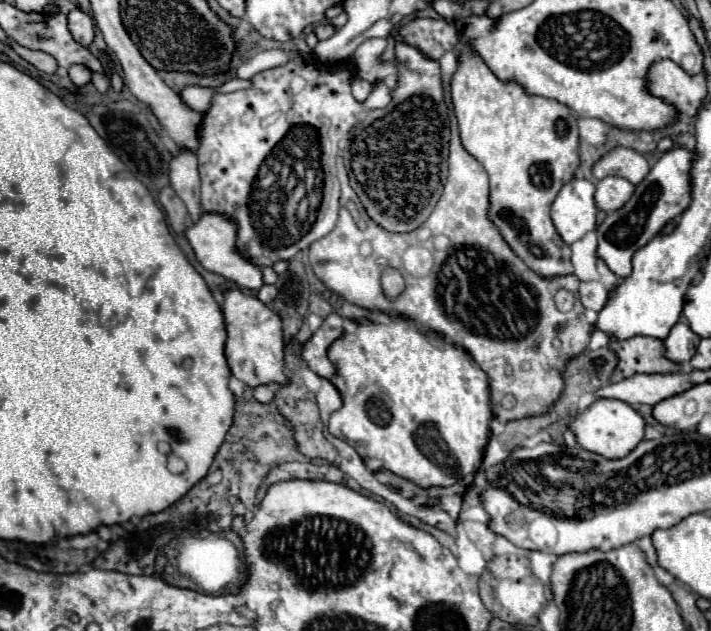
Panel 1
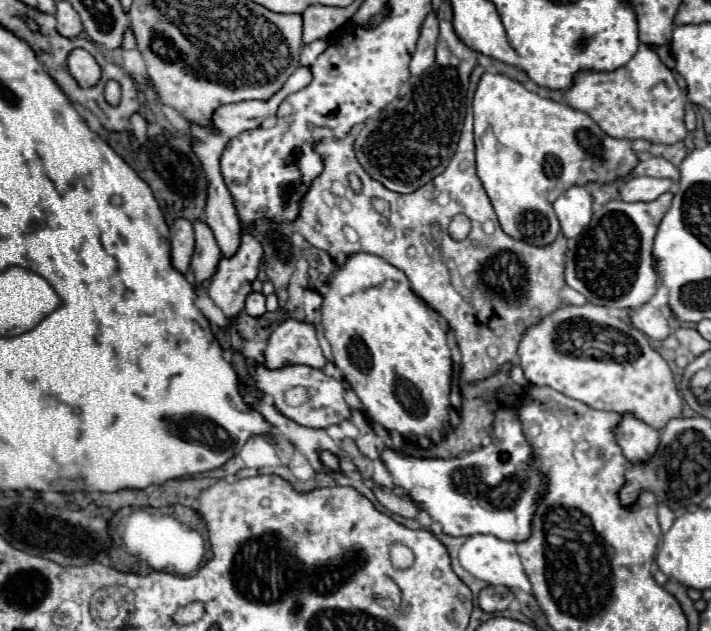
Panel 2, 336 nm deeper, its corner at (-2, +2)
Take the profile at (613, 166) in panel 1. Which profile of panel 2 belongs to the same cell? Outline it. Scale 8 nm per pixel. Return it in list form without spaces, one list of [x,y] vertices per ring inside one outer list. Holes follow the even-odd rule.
[[[649,157],[645,161],[639,161],[637,167],[631,171],[631,175],[649,175],[649,177],[669,177],[679,179],[679,169],[665,161],[663,157]]]

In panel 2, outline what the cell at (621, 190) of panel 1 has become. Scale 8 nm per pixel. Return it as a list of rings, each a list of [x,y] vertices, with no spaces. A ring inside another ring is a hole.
[[[631,177],[623,181],[619,197],[627,203],[635,201],[653,201],[661,193],[671,189],[671,179],[653,179],[653,177]]]

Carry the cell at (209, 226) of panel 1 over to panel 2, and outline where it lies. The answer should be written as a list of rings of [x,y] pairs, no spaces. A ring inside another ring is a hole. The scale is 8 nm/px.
[[[251,293],[245,301],[245,313],[253,317],[261,317],[265,313],[265,295],[263,293]]]

